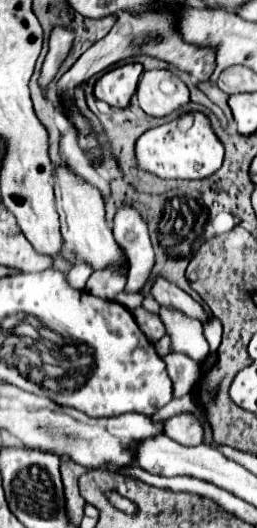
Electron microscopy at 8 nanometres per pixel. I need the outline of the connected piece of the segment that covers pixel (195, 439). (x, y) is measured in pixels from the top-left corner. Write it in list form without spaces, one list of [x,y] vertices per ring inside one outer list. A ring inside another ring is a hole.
[[[179,413],[165,421],[163,435],[173,437],[173,441],[181,445],[201,445],[203,425],[195,413]]]

